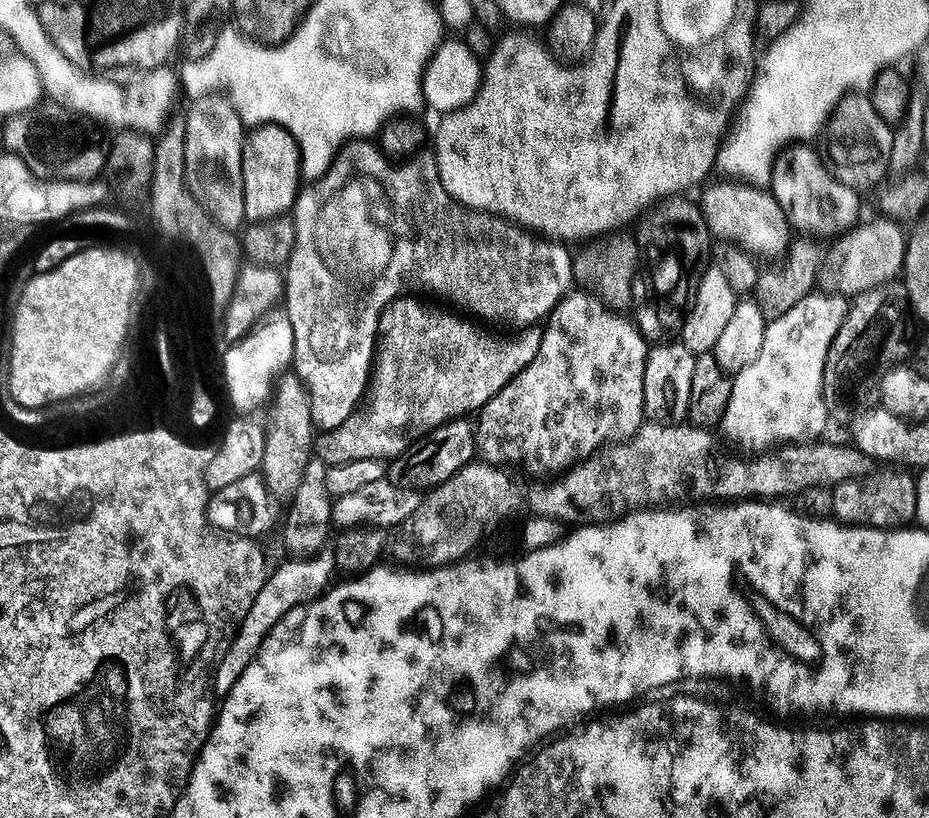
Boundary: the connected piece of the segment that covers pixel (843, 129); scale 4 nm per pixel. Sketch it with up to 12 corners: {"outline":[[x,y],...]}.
{"outline":[[868,94],[828,117],[836,177],[857,190],[888,175],[896,133]]}

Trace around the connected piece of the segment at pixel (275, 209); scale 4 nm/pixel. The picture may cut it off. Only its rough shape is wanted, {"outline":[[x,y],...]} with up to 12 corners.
{"outline":[[262,124],[244,144],[245,214],[288,216],[301,199],[300,147]]}

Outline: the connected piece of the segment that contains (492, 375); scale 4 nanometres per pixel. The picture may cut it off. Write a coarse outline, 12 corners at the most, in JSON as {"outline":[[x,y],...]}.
{"outline":[[396,300],[329,465],[403,457],[539,354]]}

